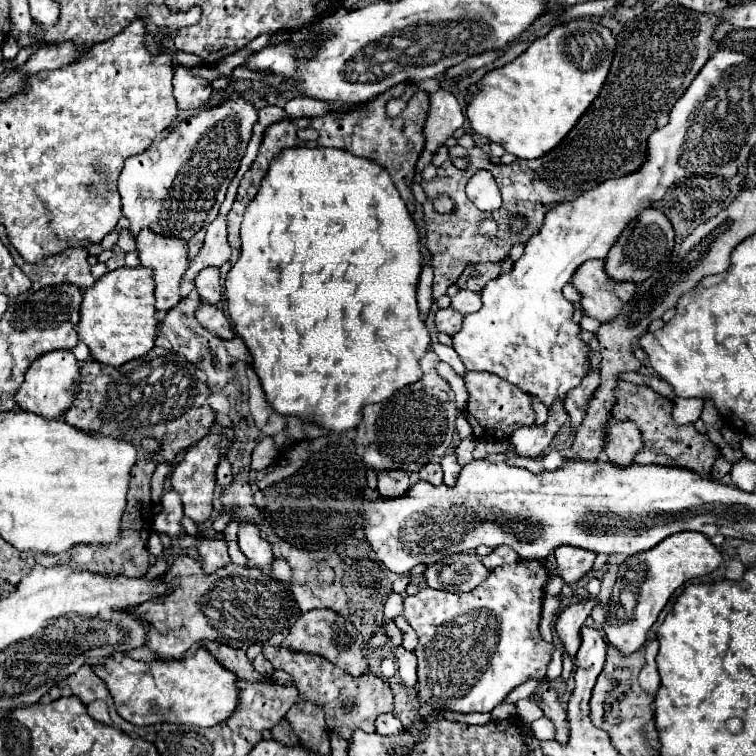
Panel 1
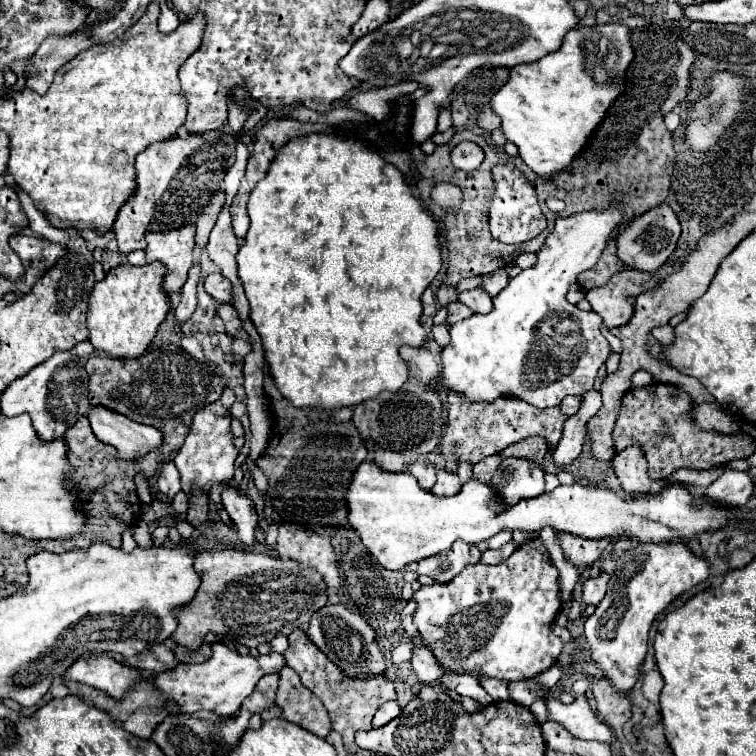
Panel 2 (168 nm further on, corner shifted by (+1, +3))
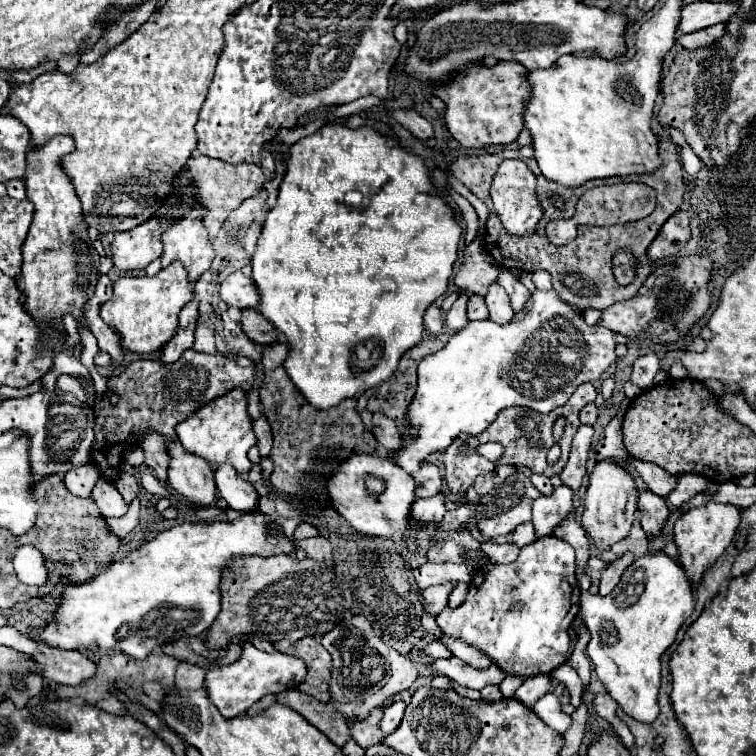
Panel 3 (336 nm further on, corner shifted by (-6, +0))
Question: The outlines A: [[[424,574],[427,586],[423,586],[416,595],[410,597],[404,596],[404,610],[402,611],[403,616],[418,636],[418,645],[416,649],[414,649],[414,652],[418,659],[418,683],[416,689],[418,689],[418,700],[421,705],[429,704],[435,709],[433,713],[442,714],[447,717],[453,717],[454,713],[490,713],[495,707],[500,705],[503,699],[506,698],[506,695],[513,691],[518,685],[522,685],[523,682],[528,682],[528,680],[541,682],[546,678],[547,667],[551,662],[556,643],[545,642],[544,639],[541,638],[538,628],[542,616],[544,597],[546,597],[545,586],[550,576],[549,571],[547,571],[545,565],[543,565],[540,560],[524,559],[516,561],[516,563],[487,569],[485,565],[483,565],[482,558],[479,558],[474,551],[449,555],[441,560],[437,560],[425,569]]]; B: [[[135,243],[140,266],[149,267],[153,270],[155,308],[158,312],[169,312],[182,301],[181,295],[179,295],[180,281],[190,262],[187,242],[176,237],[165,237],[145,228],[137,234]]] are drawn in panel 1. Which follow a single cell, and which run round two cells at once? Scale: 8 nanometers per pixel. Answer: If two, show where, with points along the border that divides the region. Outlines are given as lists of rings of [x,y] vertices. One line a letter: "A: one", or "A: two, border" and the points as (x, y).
A: two, border (490, 569), (484, 579), (466, 591), (449, 591), (427, 586)
B: one

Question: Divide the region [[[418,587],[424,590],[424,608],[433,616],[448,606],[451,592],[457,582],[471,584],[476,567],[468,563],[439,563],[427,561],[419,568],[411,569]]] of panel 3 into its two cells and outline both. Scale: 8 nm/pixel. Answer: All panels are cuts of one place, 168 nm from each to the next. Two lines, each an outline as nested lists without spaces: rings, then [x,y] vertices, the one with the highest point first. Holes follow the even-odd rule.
[[[427,561],[419,568],[411,569],[418,587],[425,590],[432,585],[446,582],[461,582],[471,584],[476,573],[476,567],[468,563],[439,563]]]
[[[446,582],[440,585],[432,585],[424,590],[424,608],[433,616],[439,615],[443,608],[448,606],[451,592],[455,590],[457,582]]]

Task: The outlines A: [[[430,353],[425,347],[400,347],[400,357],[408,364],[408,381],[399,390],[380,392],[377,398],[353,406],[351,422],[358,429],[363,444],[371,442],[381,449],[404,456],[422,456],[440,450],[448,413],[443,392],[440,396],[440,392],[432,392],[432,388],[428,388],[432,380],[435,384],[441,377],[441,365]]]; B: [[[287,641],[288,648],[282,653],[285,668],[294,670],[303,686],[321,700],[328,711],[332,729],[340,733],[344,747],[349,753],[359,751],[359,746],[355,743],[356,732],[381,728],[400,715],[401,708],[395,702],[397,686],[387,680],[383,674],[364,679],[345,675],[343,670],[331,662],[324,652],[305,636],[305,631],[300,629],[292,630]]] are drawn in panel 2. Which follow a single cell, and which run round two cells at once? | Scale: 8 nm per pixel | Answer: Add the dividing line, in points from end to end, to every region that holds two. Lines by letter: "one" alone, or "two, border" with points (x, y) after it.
A: one
B: two, border (394, 701), (386, 701), (375, 711), (371, 719), (373, 728)

